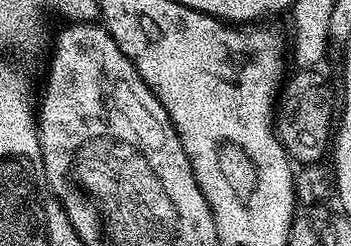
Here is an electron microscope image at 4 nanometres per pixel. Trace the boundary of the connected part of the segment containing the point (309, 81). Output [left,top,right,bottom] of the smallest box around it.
[276,68,334,165]

